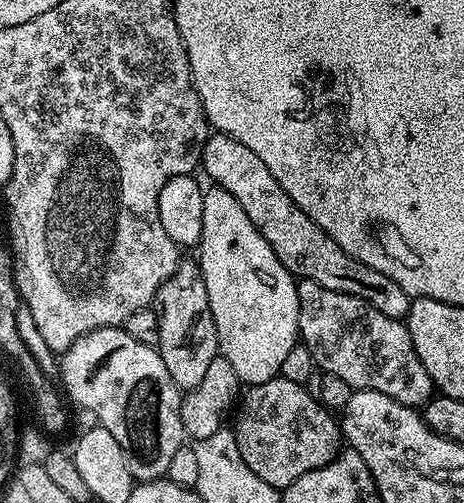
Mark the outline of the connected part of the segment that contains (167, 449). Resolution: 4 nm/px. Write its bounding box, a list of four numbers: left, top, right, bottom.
[60,326,186,483]

